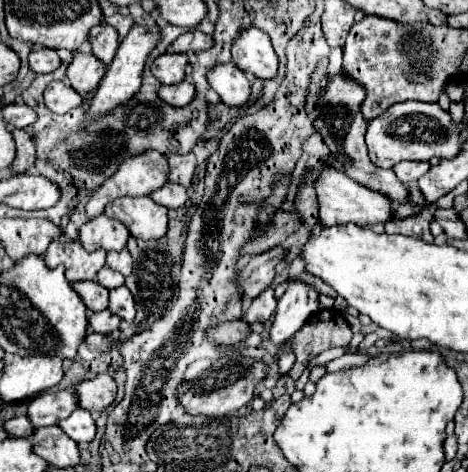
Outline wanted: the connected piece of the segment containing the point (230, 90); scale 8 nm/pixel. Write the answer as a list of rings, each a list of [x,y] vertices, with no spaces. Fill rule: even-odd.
[[[232,61],[216,65],[206,75],[210,87],[228,105],[242,105],[250,99],[250,81]]]

